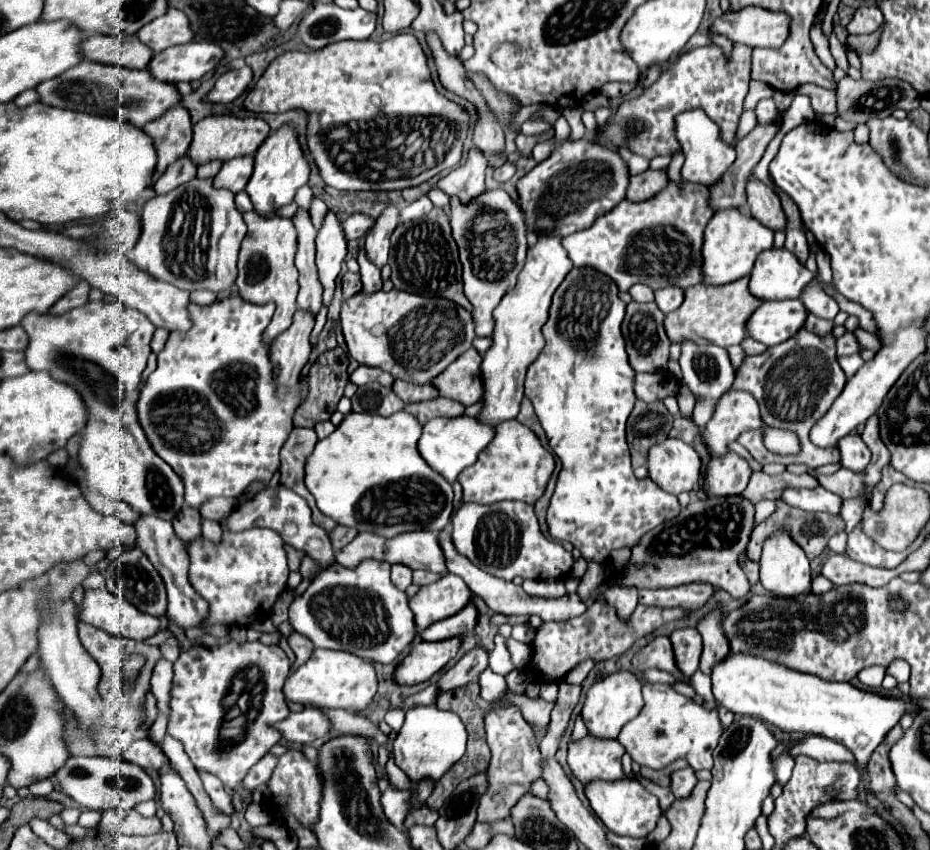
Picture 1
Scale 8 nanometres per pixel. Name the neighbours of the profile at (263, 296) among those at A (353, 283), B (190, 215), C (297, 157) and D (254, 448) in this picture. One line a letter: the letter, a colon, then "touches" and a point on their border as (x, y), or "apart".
A: apart
B: touches (239, 247)
C: touches (262, 213)
D: touches (261, 304)

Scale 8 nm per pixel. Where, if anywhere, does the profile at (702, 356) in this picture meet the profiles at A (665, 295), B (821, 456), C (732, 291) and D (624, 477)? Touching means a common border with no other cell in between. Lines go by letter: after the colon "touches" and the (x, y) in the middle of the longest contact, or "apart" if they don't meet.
A: apart
B: touches (734, 379)
C: touches (704, 343)
D: apart

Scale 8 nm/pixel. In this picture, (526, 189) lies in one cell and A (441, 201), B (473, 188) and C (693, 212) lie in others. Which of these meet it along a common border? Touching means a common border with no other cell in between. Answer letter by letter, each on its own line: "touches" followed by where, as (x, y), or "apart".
A: apart
B: apart
C: touches (594, 220)

